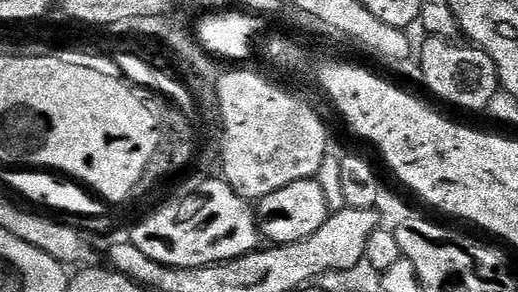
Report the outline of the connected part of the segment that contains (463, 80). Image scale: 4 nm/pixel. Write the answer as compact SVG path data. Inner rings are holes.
M427 36L424 41L419 52L419 68L423 71L428 90L447 104L456 104L471 112L487 110L493 96L501 90L493 58L470 42L459 44L455 40L443 40L440 36Z

